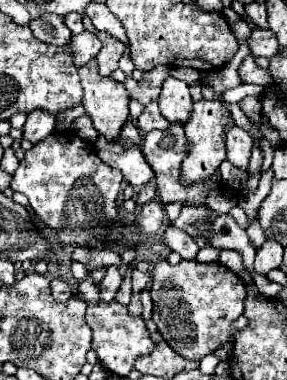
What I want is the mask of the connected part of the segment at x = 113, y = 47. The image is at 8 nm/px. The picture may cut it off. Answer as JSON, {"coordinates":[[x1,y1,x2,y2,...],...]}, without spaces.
{"coordinates":[[85,16,83,18,83,22,85,22,85,30,91,30,93,28,93,32,97,34,97,38,101,40,101,44,103,44,103,48,101,48,101,52,97,54,97,64,99,64,99,74,101,76,109,76,113,70,117,70,117,62,119,62,119,58,123,56,123,42,119,42,117,38,111,38,109,34,103,34,103,32,99,32,99,30,95,30,95,26,93,26,93,22]]}

